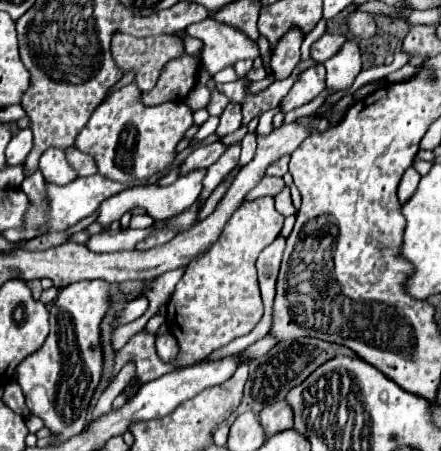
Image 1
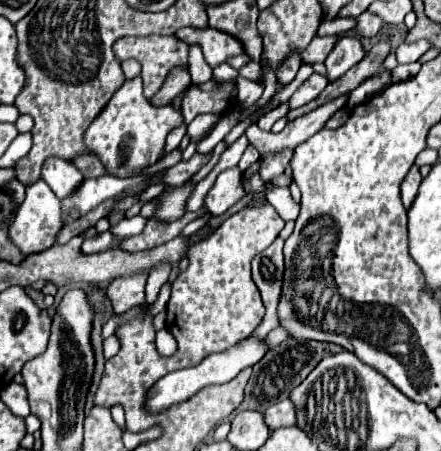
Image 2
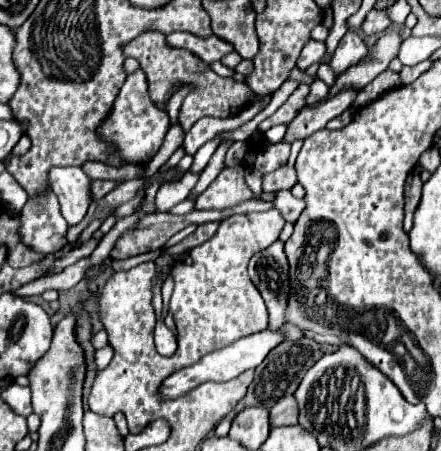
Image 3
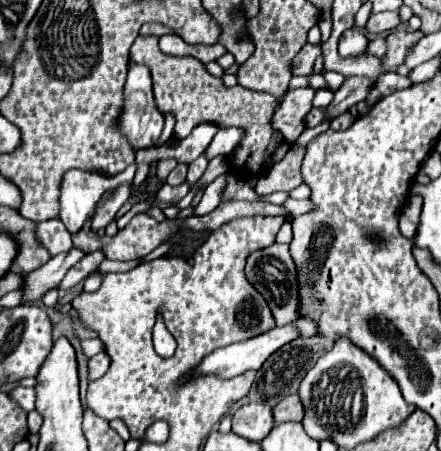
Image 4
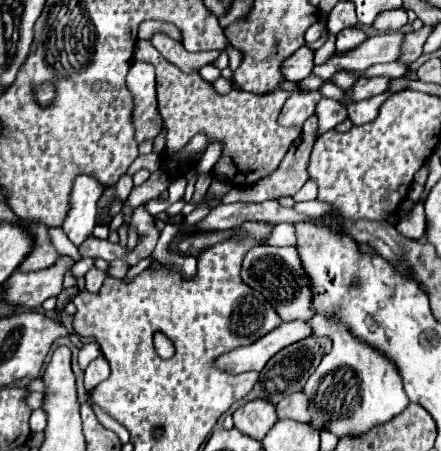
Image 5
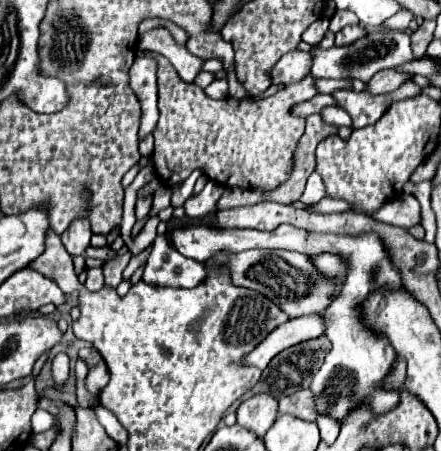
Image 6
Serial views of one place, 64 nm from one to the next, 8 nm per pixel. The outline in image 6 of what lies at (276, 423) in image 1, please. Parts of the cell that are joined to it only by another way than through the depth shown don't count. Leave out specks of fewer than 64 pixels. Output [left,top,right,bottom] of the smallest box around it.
[280,390,318,422]

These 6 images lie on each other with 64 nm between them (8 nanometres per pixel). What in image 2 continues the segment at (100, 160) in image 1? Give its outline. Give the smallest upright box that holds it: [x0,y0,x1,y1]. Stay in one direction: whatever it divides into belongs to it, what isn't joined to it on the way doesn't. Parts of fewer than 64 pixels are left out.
[84,76,184,178]

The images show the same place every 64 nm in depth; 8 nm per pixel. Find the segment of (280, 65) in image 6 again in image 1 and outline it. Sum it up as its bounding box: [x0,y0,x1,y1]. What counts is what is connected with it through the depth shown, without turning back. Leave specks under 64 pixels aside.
[310,32,346,64]

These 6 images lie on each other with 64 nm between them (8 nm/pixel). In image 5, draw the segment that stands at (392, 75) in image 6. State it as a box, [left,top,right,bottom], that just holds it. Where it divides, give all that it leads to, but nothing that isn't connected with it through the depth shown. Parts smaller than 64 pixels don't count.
[348,76,392,100]

